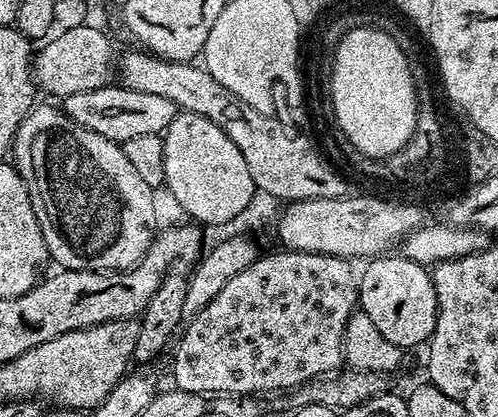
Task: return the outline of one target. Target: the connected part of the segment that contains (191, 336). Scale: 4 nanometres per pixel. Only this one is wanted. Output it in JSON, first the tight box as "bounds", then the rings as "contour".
{"bounds":[172,249,358,396],"contour":[[[276,249],[276,252],[273,255],[264,255],[261,254],[259,257],[256,258],[255,261],[249,265],[246,269],[242,269],[240,272],[237,273],[234,277],[230,277],[230,281],[226,281],[226,285],[222,285],[222,289],[212,301],[204,309],[202,309],[193,319],[187,320],[186,326],[183,328],[182,334],[179,336],[178,342],[175,344],[176,347],[176,360],[172,363],[172,379],[177,388],[181,391],[193,391],[194,393],[198,393],[199,395],[208,395],[209,393],[227,393],[229,395],[259,395],[263,396],[265,393],[264,391],[280,391],[283,387],[288,387],[287,389],[295,388],[296,384],[298,383],[305,383],[308,379],[315,379],[318,375],[327,375],[329,373],[335,372],[337,368],[341,366],[345,362],[344,358],[344,325],[348,322],[348,316],[350,312],[357,306],[358,303],[358,275],[357,272],[354,270],[352,272],[353,264],[349,262],[347,259],[343,259],[342,257],[338,257],[337,255],[315,255],[314,253],[306,253],[305,251],[289,251],[287,249]]]}

